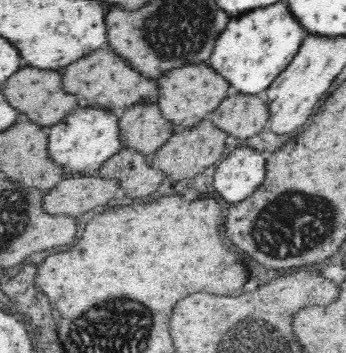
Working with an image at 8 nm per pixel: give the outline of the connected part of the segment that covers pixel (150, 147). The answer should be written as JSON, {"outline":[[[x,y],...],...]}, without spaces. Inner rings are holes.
{"outline":[[[137,105],[127,109],[119,119],[121,147],[149,155],[160,148],[175,132],[175,127],[161,117],[157,105]]]}

